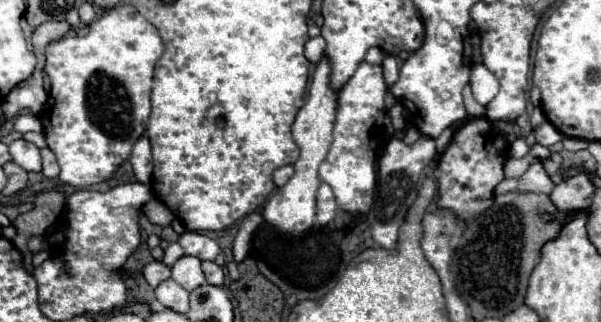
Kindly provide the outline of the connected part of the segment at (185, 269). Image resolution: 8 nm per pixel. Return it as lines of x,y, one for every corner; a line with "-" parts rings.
182,256
172,268
172,278
188,292
192,292
194,288
206,282
200,268
200,260
194,256

